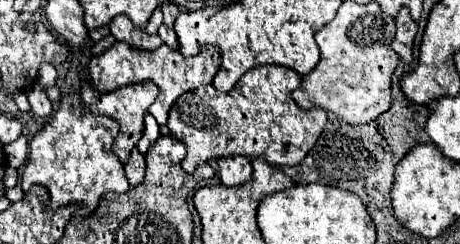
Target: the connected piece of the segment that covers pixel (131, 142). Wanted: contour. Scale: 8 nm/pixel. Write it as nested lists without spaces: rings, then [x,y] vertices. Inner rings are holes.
[[[82,80],[82,88],[80,88],[80,98],[82,102],[88,106],[88,110],[92,114],[102,114],[102,116],[112,116],[118,124],[120,124],[120,132],[116,136],[116,142],[112,146],[114,154],[118,156],[118,160],[122,164],[126,164],[126,158],[130,158],[130,150],[136,146],[136,142],[140,140],[142,136],[142,130],[144,130],[144,114],[148,112],[150,104],[156,100],[158,96],[158,88],[154,82],[142,82],[142,84],[132,84],[132,86],[126,86],[126,88],[118,88],[118,90],[112,90],[112,92],[98,92],[94,90],[92,84],[88,84],[88,80]]]

